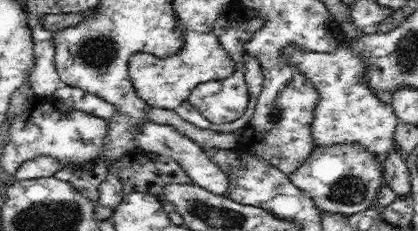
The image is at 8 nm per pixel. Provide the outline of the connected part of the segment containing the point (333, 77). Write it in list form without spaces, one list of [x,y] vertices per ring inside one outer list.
[[[347,39],[329,53],[319,53],[287,45],[281,49],[281,60],[291,64],[312,81],[320,98],[315,106],[311,135],[314,147],[329,147],[343,143],[357,143],[377,156],[386,156],[395,147],[394,133],[398,122],[391,104],[385,104],[363,82],[365,62]]]

